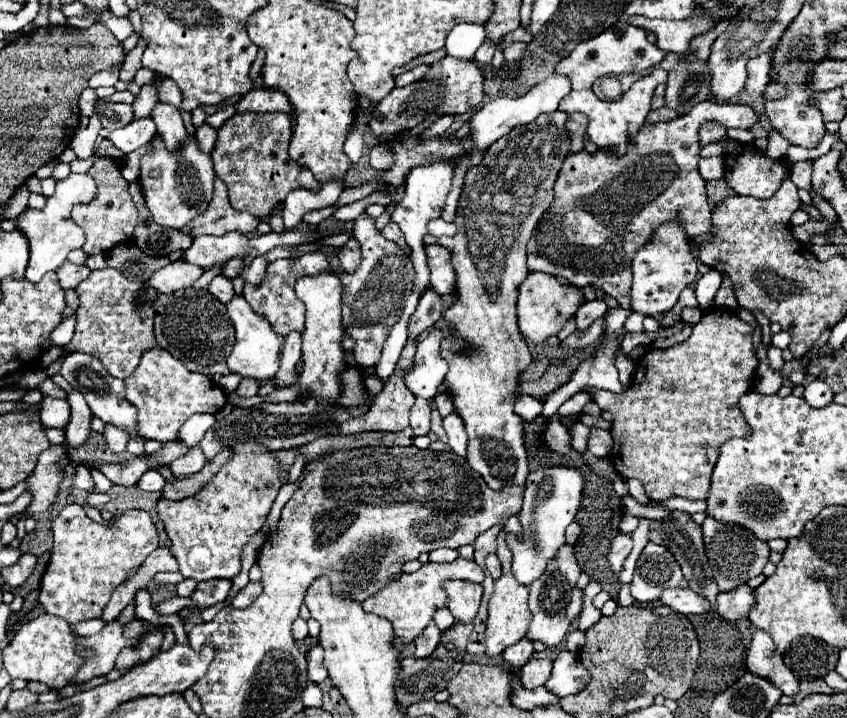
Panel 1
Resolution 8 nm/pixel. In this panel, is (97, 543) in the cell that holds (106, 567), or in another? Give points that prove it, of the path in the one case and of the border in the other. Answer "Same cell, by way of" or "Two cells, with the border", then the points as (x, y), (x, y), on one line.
Same cell, by way of (102, 555)

